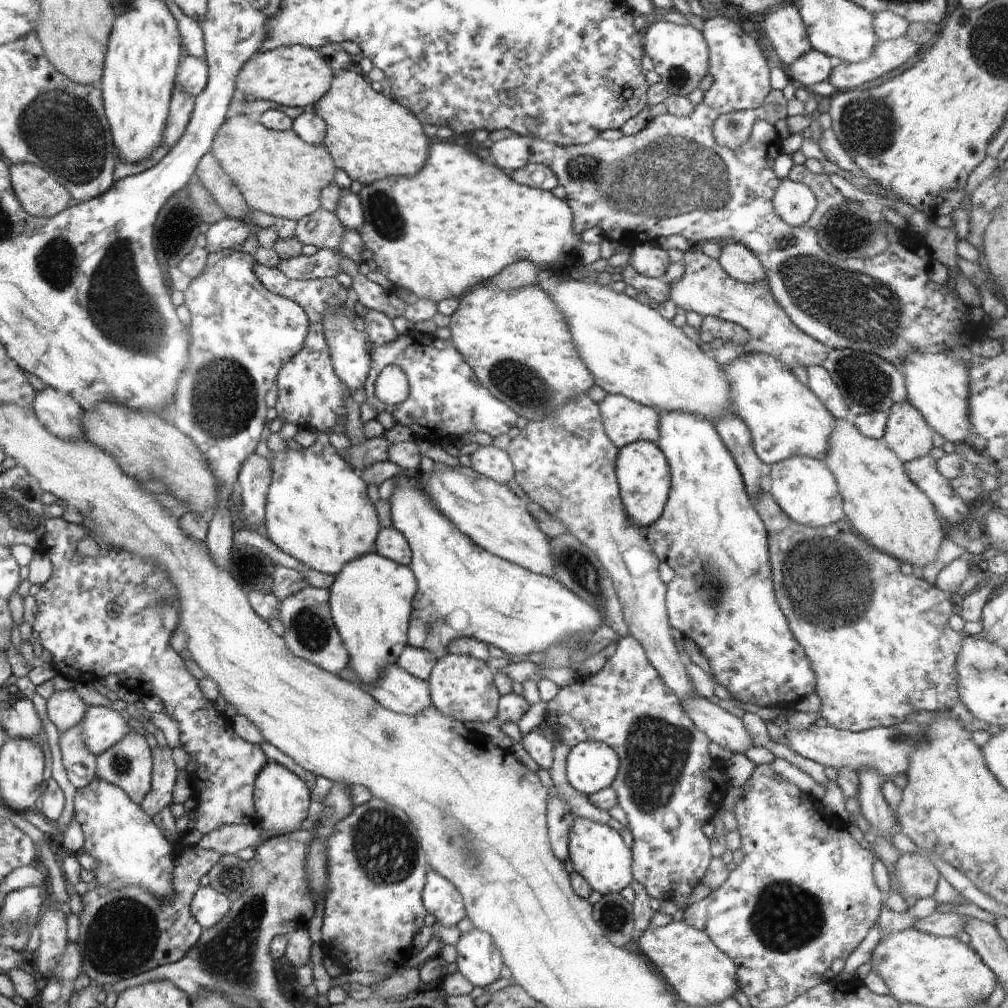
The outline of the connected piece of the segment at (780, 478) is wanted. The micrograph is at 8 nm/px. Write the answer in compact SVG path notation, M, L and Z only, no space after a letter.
M793 456L771 465L767 489L782 512L799 525L818 528L847 520L834 474L823 461L811 456Z

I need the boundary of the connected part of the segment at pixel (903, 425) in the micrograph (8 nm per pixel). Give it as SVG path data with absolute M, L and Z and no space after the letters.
M902 400L890 406L882 440L904 463L929 455L934 433L922 412L908 400Z

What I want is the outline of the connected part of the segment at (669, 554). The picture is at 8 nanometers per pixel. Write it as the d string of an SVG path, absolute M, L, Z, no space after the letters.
M690 412L660 414L660 440L656 444L664 452L664 456L666 456L668 468L670 468L671 487L661 517L645 530L645 535L646 542L650 544L654 556L660 562L666 562L674 570L674 578L667 584L665 594L669 625L672 628L676 628L678 632L682 632L686 638L690 638L690 640L696 642L699 651L708 661L716 682L724 686L732 694L733 698L740 700L742 703L748 702L760 707L791 706L800 698L816 692L816 676L814 676L814 672L810 668L810 660L808 660L802 646L794 638L786 617L780 610L776 598L774 598L774 583L771 573L770 554L768 552L768 534L764 522L758 516L758 512L756 512L756 508L754 508L753 502L746 492L742 475L740 474L740 470L738 470L736 462L734 462L733 456L726 448L724 442L722 442L714 425L710 424L706 418L694 416Z

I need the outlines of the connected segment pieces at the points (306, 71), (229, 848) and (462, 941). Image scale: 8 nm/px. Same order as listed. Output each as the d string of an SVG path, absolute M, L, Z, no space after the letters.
M302 45L280 46L268 52L259 52L246 61L236 80L237 97L246 100L270 100L284 106L305 109L316 104L334 80L335 73L318 49Z
M247 824L220 826L208 832L191 850L214 850L222 855L236 855L240 850L254 849L260 842L262 829Z
M476 928L462 934L455 946L458 972L470 981L476 990L482 990L500 976L503 960L488 932Z

